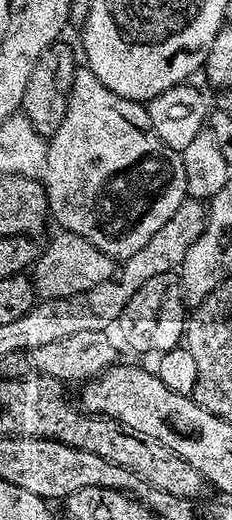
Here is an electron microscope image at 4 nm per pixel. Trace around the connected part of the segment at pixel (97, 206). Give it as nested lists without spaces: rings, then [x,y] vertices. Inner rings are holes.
[[[86,68],[76,69],[75,75],[73,76],[73,88],[69,96],[69,108],[65,112],[65,120],[61,120],[61,128],[57,128],[55,135],[48,141],[45,189],[47,191],[47,208],[50,217],[54,219],[54,221],[56,218],[56,220],[63,225],[60,227],[62,227],[66,233],[80,234],[82,238],[87,238],[94,246],[100,247],[116,260],[126,260],[129,256],[141,252],[141,248],[145,248],[145,244],[149,244],[149,239],[152,238],[162,226],[169,224],[173,212],[177,212],[177,208],[181,208],[181,204],[188,201],[183,155],[180,151],[167,147],[165,143],[158,138],[157,132],[154,131],[153,124],[150,123],[148,107],[144,105],[144,103],[134,102],[128,98],[117,96],[117,92],[105,88],[105,84],[101,84],[101,80],[97,80],[95,73]]]

